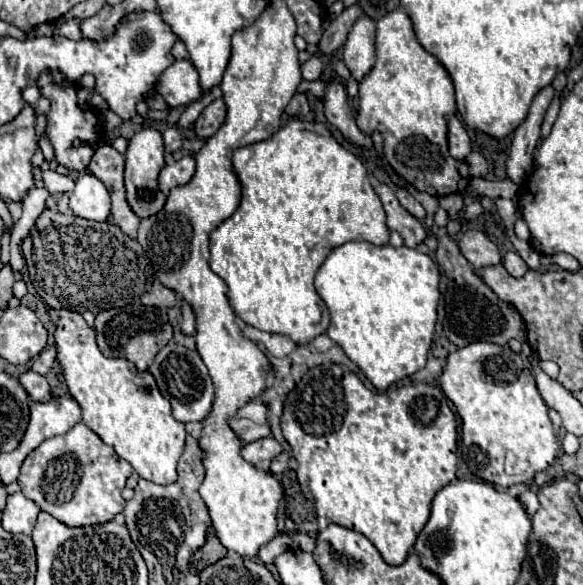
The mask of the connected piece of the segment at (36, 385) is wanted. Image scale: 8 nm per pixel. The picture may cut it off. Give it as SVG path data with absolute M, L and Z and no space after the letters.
M26 371L20 375L20 383L32 399L36 399L36 401L50 399L50 387L48 387L48 381L44 379L44 375L40 375L36 371Z

